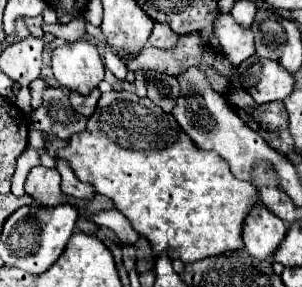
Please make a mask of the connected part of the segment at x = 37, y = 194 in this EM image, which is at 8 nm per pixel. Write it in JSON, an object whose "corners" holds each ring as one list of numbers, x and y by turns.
{"corners":[[44,166,32,168,26,180,26,194,34,198,34,206,52,208,58,204,70,204,70,196,60,190,60,174]]}

